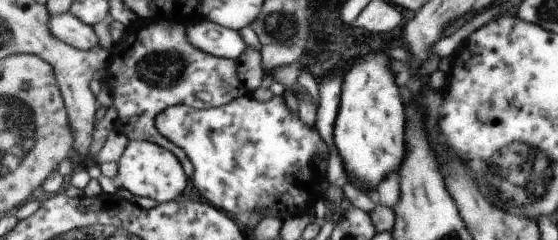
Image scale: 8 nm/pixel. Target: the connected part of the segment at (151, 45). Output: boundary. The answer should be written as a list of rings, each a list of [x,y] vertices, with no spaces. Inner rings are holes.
[[[139,17],[126,26],[125,33],[118,42],[111,46],[108,54],[104,84],[107,85],[113,99],[111,107],[116,111],[116,122],[113,130],[123,134],[128,141],[148,141],[156,143],[164,150],[171,151],[183,166],[184,174],[191,179],[195,173],[195,168],[193,168],[187,152],[183,148],[177,148],[175,143],[165,139],[156,130],[155,119],[174,105],[186,105],[193,109],[211,109],[228,104],[237,96],[246,96],[246,90],[237,90],[241,82],[237,77],[237,72],[235,72],[234,60],[209,55],[193,47],[187,38],[187,31],[182,25],[166,21],[143,21]]]

